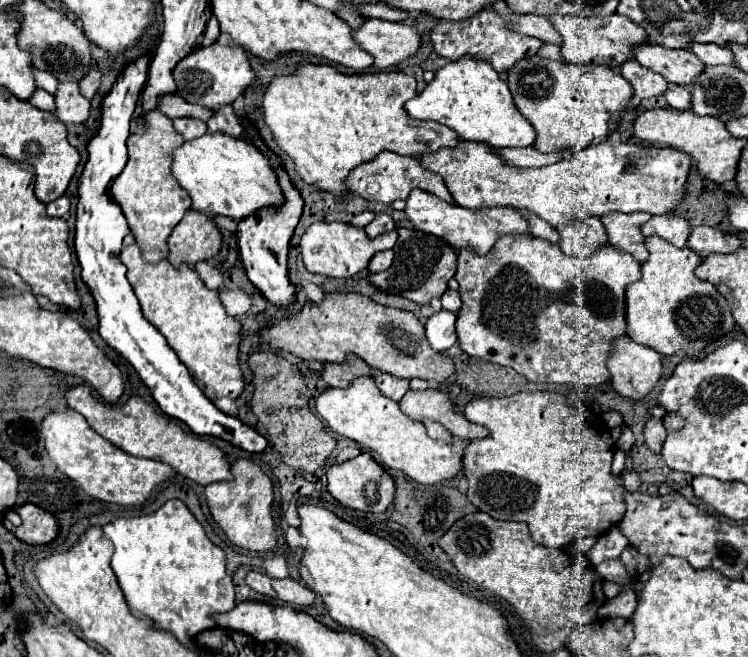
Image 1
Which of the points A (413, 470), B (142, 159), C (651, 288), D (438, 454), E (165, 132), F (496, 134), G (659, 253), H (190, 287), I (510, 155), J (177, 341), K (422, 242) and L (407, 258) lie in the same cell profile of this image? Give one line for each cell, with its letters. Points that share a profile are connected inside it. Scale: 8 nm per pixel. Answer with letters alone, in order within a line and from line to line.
A D
B E
C G
F
H J
I
K L

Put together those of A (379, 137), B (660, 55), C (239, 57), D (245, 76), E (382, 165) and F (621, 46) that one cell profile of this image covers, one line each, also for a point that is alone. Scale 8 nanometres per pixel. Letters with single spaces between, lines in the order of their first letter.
A
B
C D
E
F

